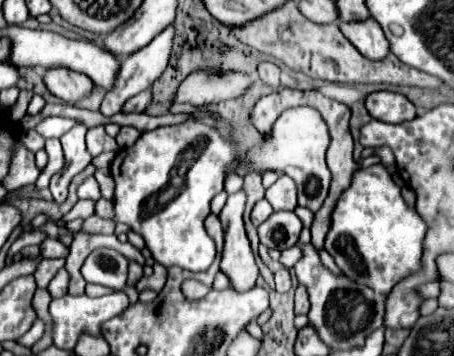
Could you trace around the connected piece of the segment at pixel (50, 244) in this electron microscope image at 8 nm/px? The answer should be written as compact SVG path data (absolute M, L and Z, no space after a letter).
M45 238L41 242L41 256L43 258L65 258L69 250L57 238Z

